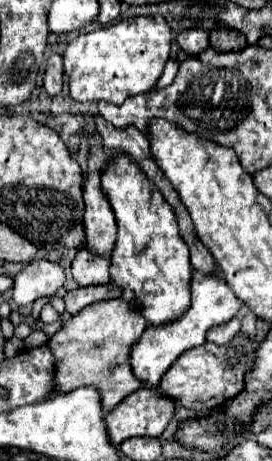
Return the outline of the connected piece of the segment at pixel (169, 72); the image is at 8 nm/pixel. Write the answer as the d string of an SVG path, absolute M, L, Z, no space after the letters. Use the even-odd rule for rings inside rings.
M169 60L169 62L165 64L165 70L163 70L163 74L161 74L161 78L159 78L159 82L157 82L155 88L165 88L165 86L175 78L177 68L179 68L179 64L173 62L173 60Z

